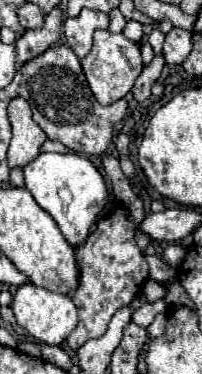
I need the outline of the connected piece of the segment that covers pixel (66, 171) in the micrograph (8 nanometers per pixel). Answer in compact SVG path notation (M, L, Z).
M72 152L40 154L28 166L24 166L24 180L26 180L28 192L40 204L40 208L44 208L54 218L54 222L58 224L60 232L64 234L70 246L80 246L86 240L92 224L104 212L110 200L104 178L96 170L96 166L86 156L72 154Z

